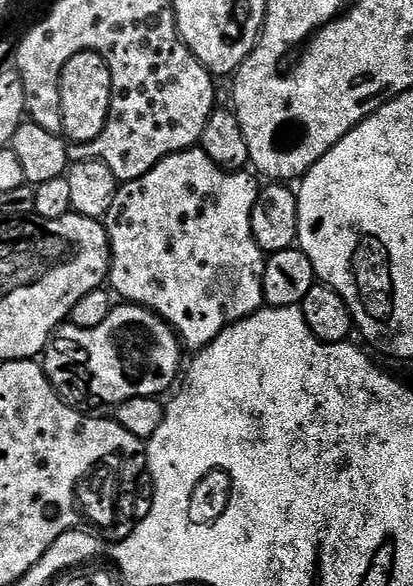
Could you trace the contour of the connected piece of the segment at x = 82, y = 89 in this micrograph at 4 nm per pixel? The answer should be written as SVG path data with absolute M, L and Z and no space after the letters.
M79 52L64 64L58 85L61 130L72 144L93 142L102 134L110 111L111 75L97 52Z

